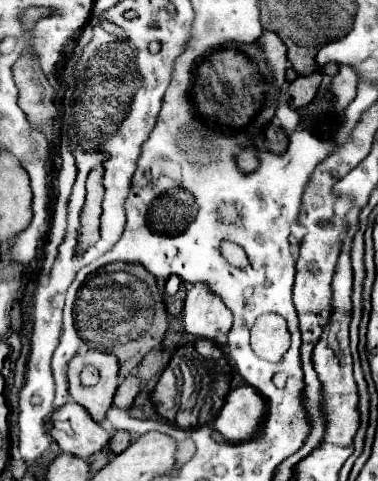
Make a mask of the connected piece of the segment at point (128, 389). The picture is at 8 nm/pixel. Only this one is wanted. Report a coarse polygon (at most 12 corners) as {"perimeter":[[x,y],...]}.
{"perimeter":[[135,375],[117,387],[115,407],[129,409],[137,391],[139,381]]}

